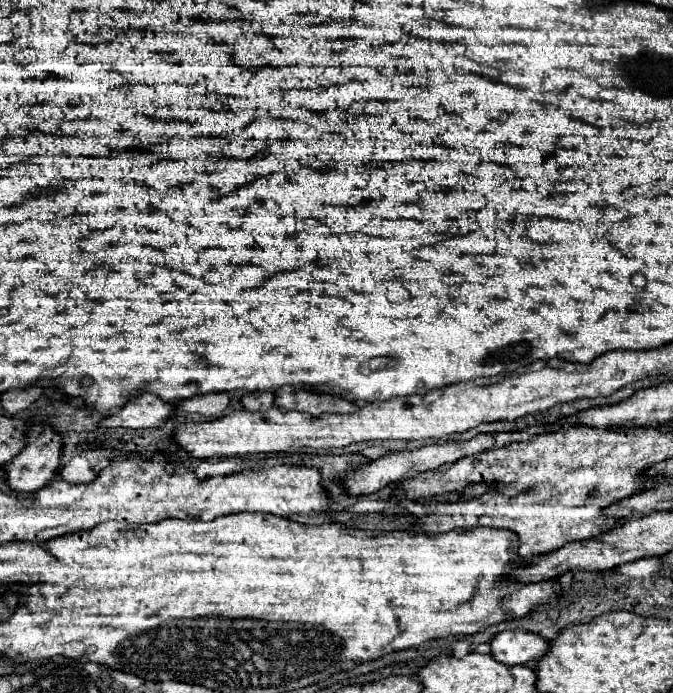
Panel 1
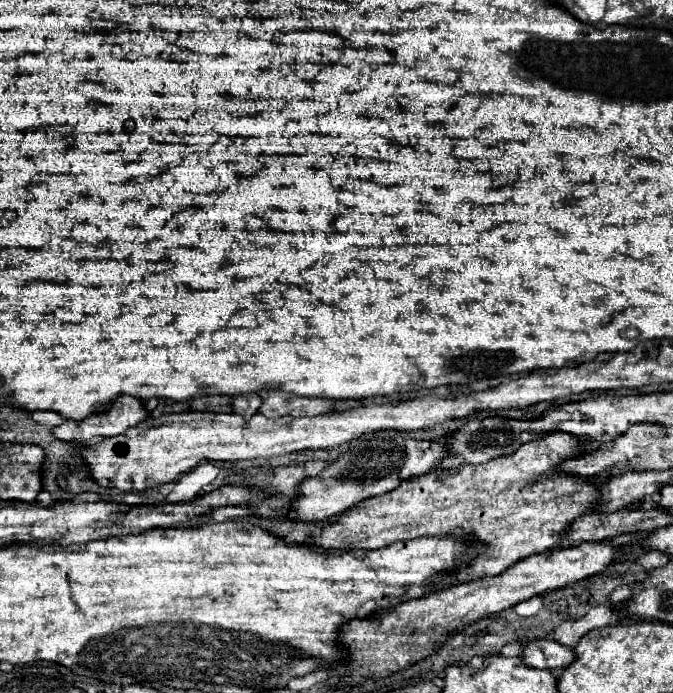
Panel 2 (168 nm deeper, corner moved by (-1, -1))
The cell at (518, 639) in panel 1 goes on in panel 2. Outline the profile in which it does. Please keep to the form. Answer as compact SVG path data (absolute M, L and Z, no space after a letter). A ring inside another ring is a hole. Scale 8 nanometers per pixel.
M533 640L525 642L525 664L531 668L567 668L575 660L575 652L555 640Z

